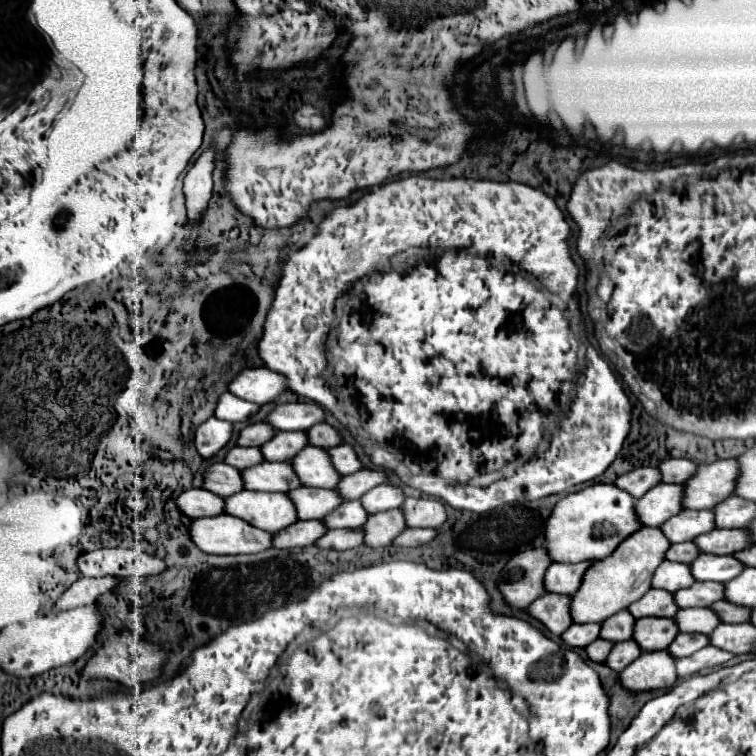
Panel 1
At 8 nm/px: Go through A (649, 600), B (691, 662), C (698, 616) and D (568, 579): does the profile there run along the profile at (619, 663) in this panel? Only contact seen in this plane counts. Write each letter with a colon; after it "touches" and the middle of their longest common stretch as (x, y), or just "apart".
A: apart
B: apart
C: apart
D: apart

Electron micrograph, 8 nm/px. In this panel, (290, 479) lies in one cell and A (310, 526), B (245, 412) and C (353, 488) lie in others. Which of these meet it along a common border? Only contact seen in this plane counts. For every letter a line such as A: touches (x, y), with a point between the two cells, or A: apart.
A: apart
B: apart
C: apart

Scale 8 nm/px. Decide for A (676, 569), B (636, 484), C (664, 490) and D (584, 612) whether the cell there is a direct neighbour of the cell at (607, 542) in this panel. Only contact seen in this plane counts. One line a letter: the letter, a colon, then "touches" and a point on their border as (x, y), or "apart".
A: apart
B: touches (624, 490)
C: touches (635, 513)
D: touches (618, 545)

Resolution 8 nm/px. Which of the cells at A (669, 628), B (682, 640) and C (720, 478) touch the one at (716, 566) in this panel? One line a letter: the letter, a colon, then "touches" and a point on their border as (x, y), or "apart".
A: apart
B: apart
C: apart

